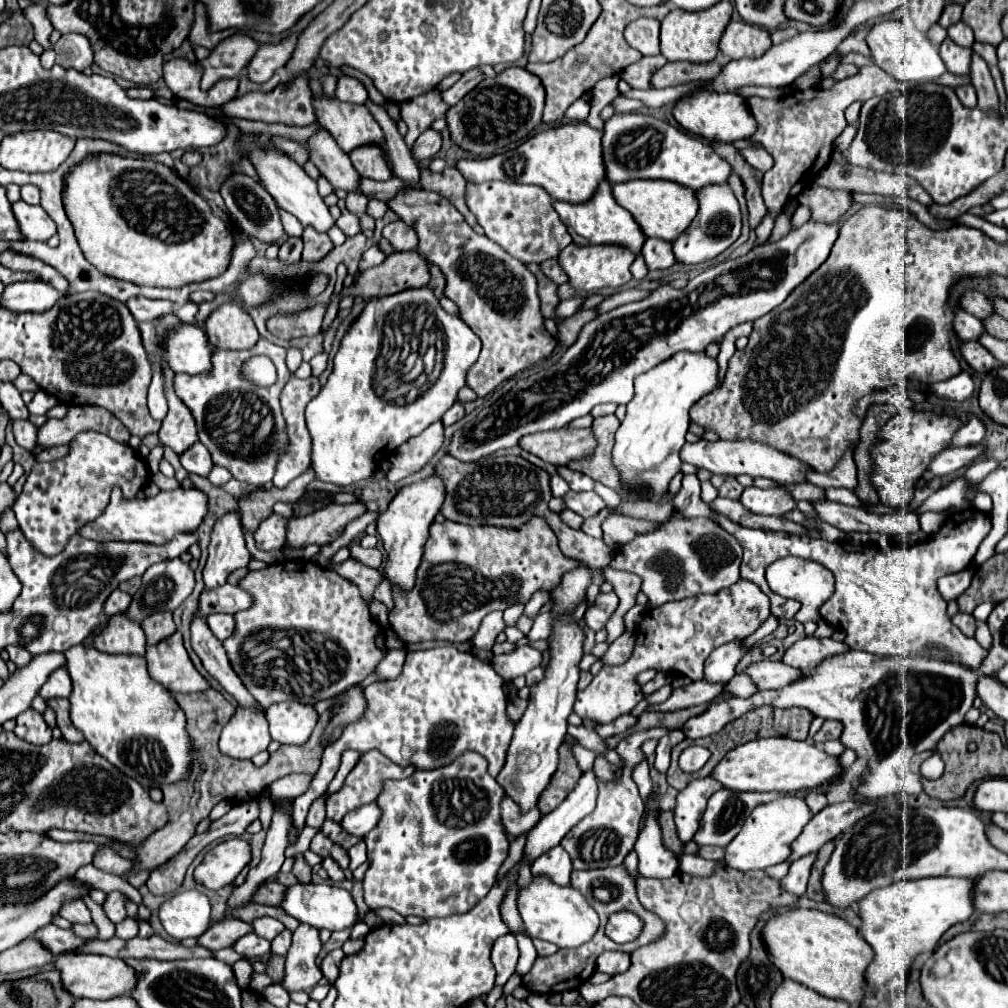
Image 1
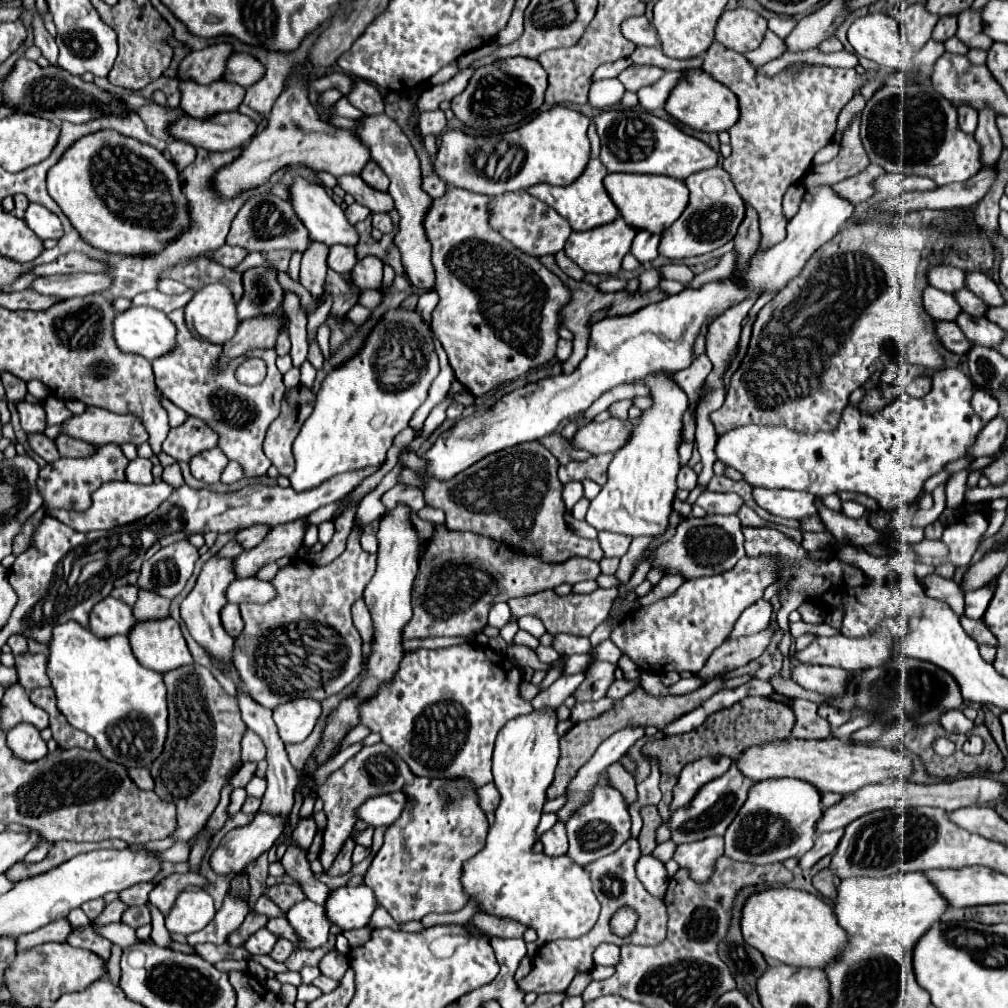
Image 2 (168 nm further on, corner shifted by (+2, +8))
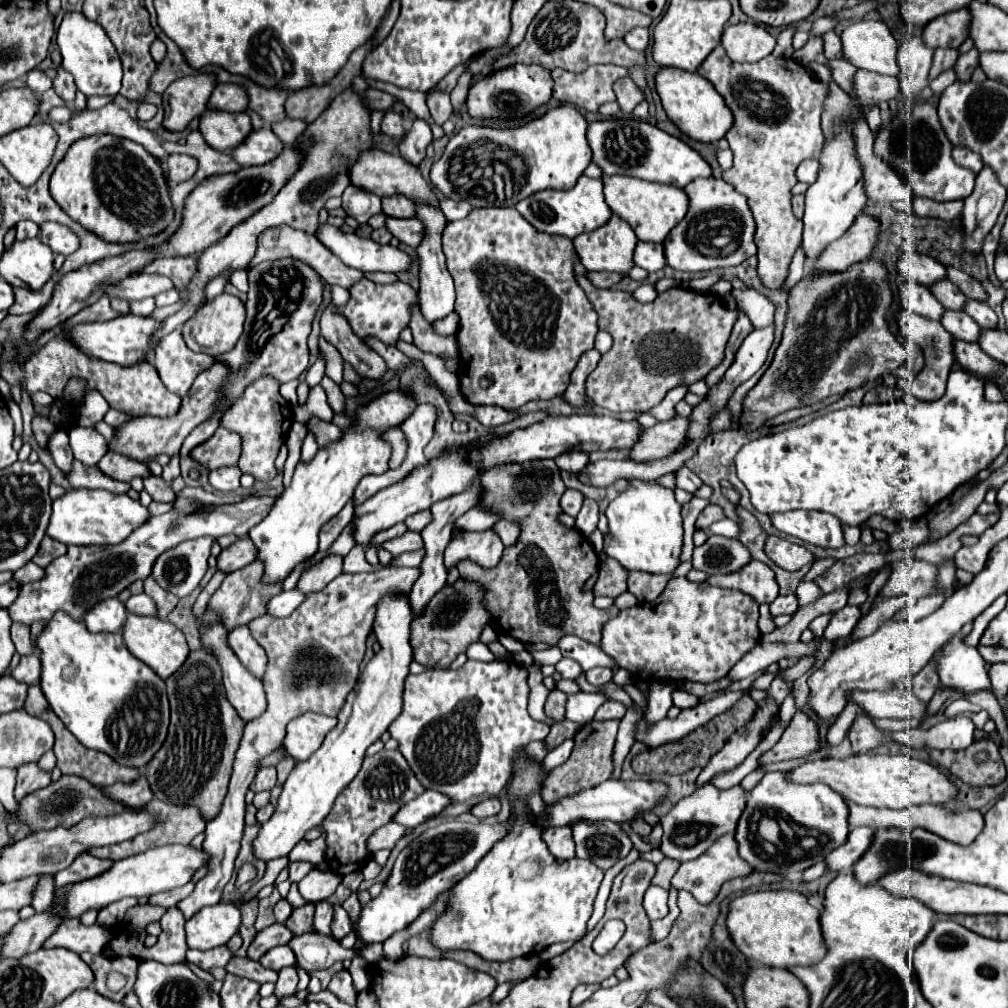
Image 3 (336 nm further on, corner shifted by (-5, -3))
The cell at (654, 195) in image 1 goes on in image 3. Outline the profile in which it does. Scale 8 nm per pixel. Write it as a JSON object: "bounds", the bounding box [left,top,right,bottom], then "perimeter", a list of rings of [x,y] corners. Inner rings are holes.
{"bounds":[602,175,688,243],"perimeter":[[[614,175],[614,177],[602,177],[604,179],[604,197],[608,207],[624,219],[636,233],[640,241],[650,241],[650,243],[662,243],[666,235],[684,219],[688,211],[688,195],[684,189],[672,187],[672,185],[660,185],[660,183],[650,183],[650,181],[640,181],[636,177],[624,177],[624,175]]]}

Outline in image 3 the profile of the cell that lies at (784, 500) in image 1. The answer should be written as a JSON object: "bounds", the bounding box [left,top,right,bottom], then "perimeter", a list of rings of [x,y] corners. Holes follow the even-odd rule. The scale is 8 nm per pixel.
{"bounds":[770,509,844,547],"perimeter":[[[794,509],[794,511],[784,511],[784,513],[772,513],[770,519],[778,531],[798,537],[806,543],[820,545],[820,547],[844,545],[840,519],[828,513]]]}

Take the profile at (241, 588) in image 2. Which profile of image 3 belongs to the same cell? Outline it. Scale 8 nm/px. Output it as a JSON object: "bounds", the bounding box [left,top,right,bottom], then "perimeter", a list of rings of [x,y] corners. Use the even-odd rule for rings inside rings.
{"bounds":[266,589,304,617],"perimeter":[[[298,589],[292,591],[282,591],[278,595],[274,595],[268,605],[266,605],[266,613],[274,615],[274,617],[288,617],[304,599],[304,593],[300,593]]]}

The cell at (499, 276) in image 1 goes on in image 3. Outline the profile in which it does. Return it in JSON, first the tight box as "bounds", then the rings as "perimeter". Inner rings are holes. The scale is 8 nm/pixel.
{"bounds":[442,207,596,409],"perimeter":[[[484,207],[484,209],[472,209],[468,217],[460,221],[448,221],[444,233],[442,233],[442,247],[446,255],[446,265],[448,271],[456,283],[456,313],[460,315],[458,323],[458,353],[460,353],[460,369],[458,369],[458,379],[460,379],[460,389],[466,395],[466,399],[472,405],[498,405],[502,409],[518,409],[520,405],[532,401],[532,399],[550,399],[554,395],[562,395],[568,387],[568,379],[572,373],[572,367],[576,365],[576,359],[594,347],[594,337],[596,337],[596,311],[584,291],[578,287],[574,279],[574,245],[568,237],[552,237],[548,233],[536,231],[514,207]]]}

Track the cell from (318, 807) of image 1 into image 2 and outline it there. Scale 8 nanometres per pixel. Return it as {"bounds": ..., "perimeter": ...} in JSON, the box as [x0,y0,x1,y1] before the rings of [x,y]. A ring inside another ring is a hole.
{"bounds":[291,818,317,852],"perimeter":[[[309,818],[309,820],[299,820],[299,824],[297,824],[297,828],[295,828],[293,836],[291,836],[291,840],[293,840],[291,844],[307,852],[309,846],[311,846],[311,842],[313,842],[315,832],[317,832],[317,826],[315,826],[315,820],[313,820],[313,818]]]}

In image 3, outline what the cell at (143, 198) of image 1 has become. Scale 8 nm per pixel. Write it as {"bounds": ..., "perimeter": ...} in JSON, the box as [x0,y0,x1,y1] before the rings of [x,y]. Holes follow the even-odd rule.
{"bounds":[50,135,174,243],"perimeter":[[[112,135],[76,141],[50,179],[54,201],[84,229],[108,243],[136,243],[162,233],[174,221],[166,173],[142,145]]]}

